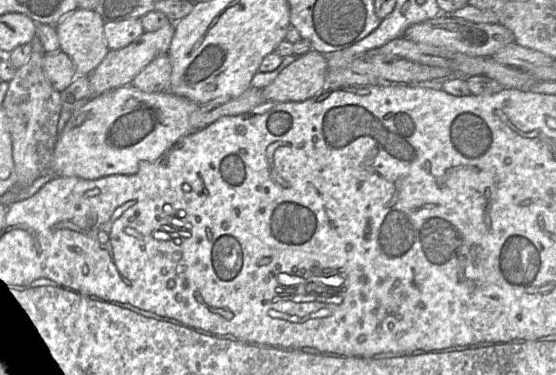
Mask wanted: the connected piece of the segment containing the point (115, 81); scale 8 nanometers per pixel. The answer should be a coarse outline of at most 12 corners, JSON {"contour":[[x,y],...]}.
{"contour":[[174,22],[109,50],[88,76],[91,97],[130,85],[167,54]]}

